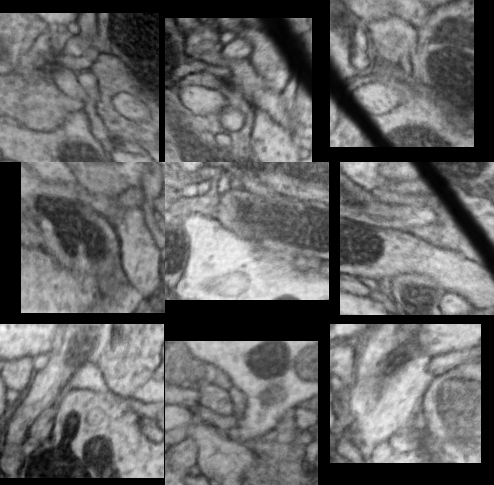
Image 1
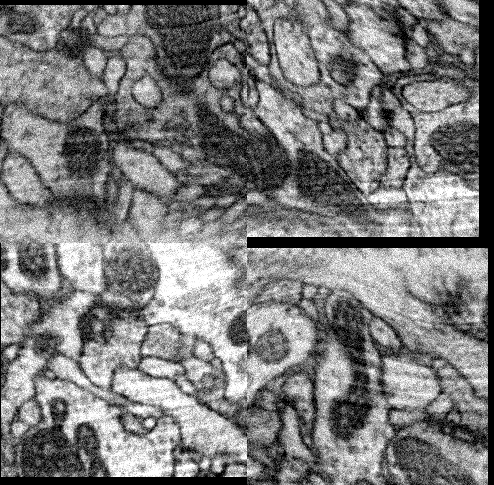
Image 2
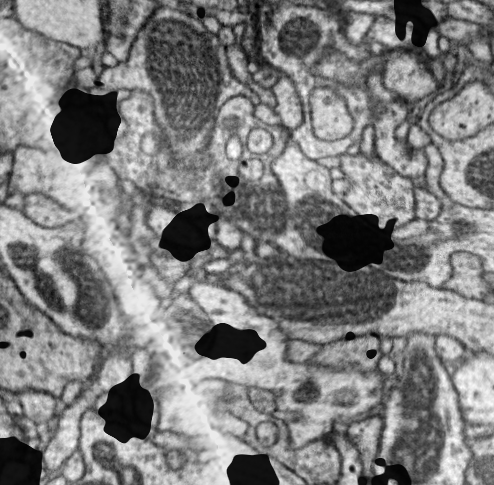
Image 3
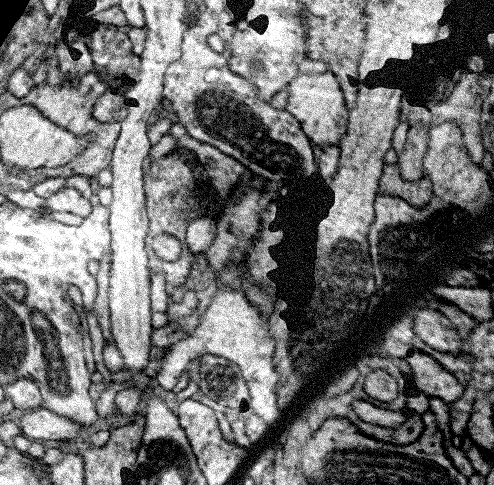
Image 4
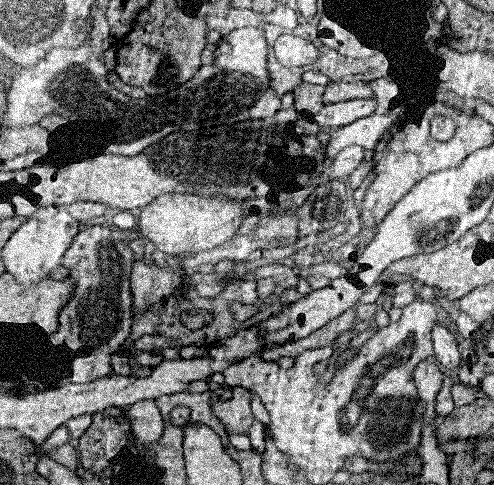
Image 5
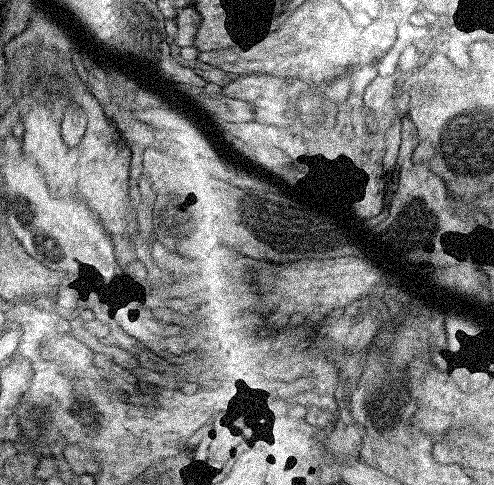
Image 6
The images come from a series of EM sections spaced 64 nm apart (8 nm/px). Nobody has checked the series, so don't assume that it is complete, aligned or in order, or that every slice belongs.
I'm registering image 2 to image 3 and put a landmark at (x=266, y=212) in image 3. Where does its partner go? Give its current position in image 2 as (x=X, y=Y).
(x=251, y=162)

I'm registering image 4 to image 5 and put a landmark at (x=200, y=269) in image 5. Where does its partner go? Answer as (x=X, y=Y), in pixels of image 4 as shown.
(x=224, y=235)

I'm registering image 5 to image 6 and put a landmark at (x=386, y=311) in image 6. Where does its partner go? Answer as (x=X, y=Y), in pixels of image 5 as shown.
(x=126, y=249)

